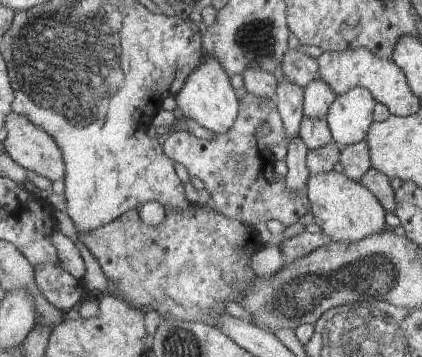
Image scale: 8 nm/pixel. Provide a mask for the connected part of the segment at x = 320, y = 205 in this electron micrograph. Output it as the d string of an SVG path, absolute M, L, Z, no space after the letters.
M330 171L309 176L306 192L313 206L316 224L322 228L327 239L357 243L362 239L382 232L386 225L385 206L378 197L361 181L350 178L344 172Z

